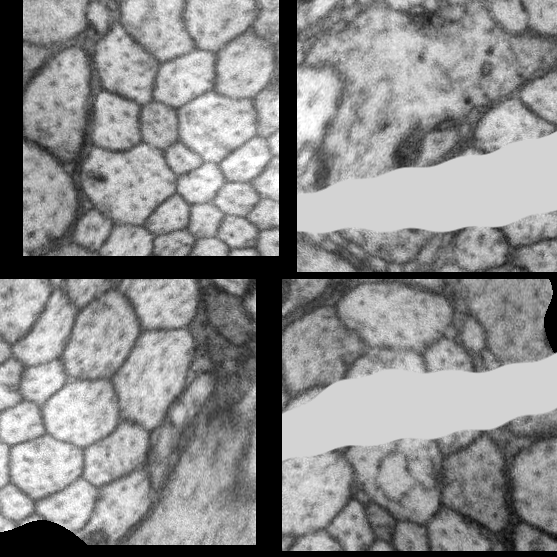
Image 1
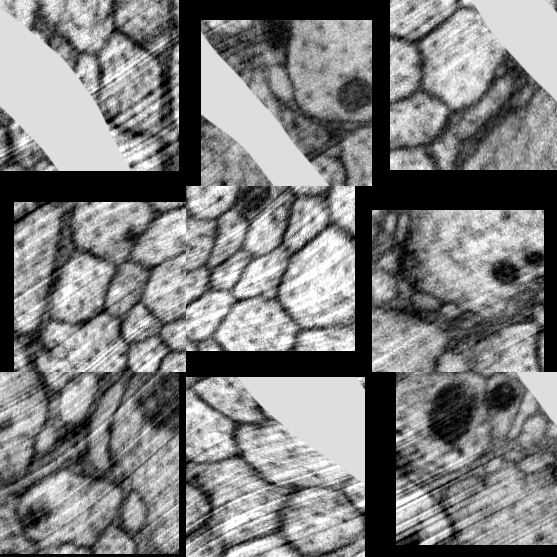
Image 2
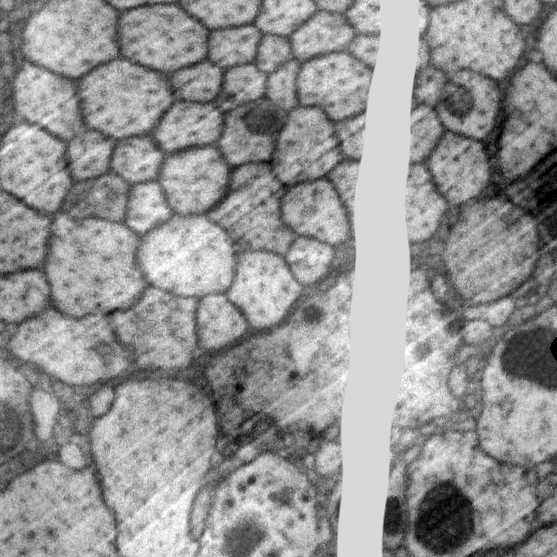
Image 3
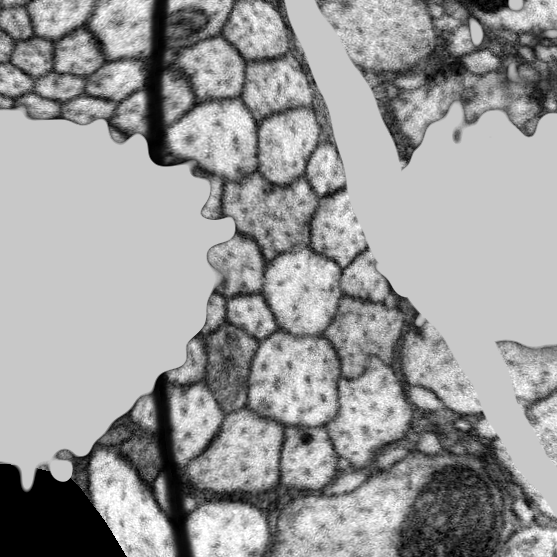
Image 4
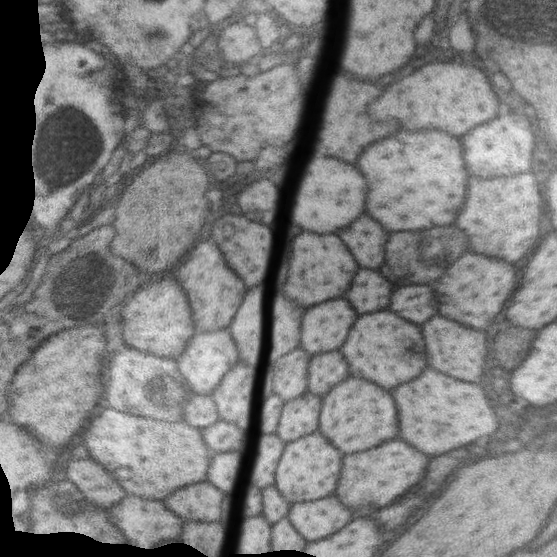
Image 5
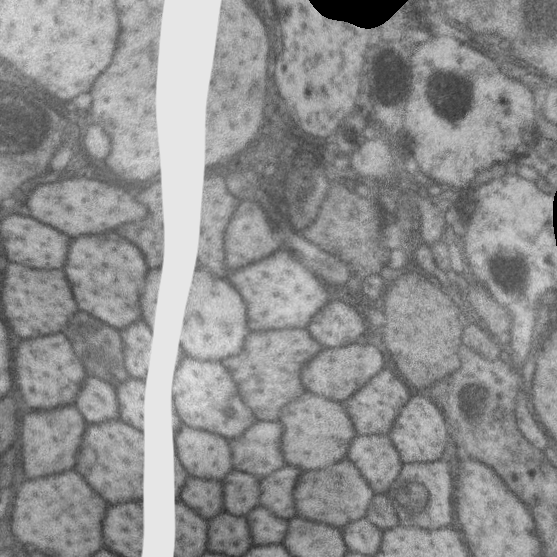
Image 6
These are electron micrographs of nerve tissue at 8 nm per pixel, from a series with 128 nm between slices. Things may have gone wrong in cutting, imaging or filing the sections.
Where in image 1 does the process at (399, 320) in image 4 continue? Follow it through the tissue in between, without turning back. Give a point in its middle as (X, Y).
(318, 350)

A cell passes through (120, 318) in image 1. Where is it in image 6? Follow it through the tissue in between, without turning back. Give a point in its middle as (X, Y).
(113, 459)

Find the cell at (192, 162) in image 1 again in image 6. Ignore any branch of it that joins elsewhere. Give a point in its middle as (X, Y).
(363, 537)

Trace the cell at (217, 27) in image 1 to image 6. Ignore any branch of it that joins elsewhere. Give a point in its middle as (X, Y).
(338, 372)

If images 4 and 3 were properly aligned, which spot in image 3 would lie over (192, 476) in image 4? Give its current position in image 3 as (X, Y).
(0, 195)

